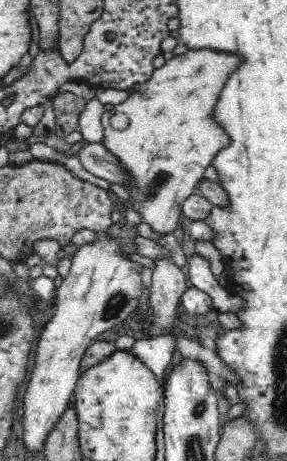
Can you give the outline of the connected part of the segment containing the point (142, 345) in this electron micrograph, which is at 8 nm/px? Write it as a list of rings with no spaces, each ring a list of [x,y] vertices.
[[[170,334],[155,338],[155,340],[140,339],[131,348],[130,352],[155,374],[161,386],[165,385],[165,380],[170,376],[173,368],[171,363],[175,352],[177,352],[177,340],[179,338],[175,334]]]

